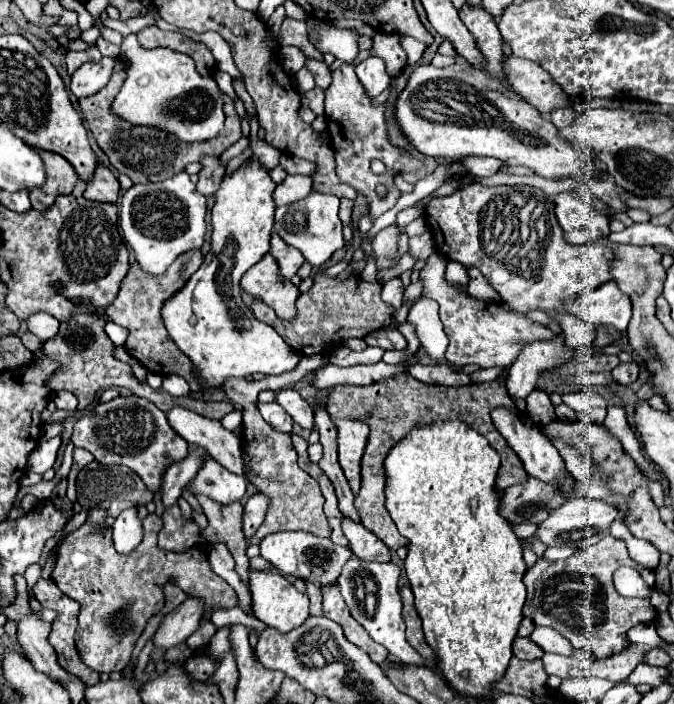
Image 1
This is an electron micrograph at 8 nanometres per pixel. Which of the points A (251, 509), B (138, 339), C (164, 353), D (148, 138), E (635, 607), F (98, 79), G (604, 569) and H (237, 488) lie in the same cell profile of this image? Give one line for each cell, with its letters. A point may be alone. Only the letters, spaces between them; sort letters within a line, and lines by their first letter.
A
B C
D
E G
F
H

